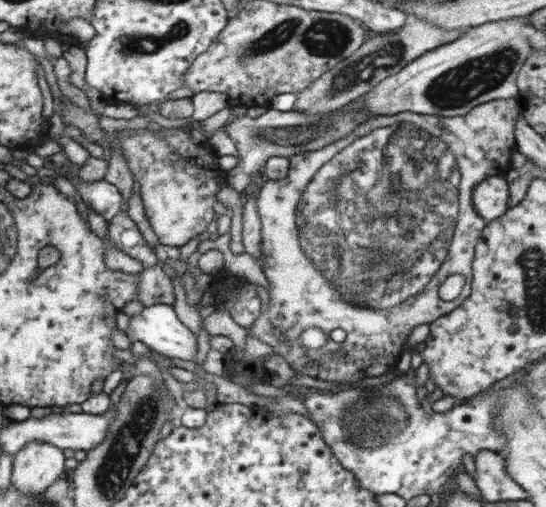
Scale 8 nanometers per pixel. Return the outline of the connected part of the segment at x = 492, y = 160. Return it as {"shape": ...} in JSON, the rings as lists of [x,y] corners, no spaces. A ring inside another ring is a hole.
{"shape":[[[515,97],[515,98],[509,98],[509,99],[496,99],[496,100],[493,100],[493,101],[490,101],[490,102],[486,102],[486,103],[483,103],[483,105],[480,105],[480,106],[477,106],[477,107],[474,107],[474,109],[472,109],[472,110],[471,110],[471,111],[470,111],[470,112],[469,112],[469,113],[468,113],[468,114],[466,114],[466,115],[462,115],[462,116],[455,116],[455,117],[449,117],[449,118],[448,118],[448,117],[446,117],[446,118],[442,118],[442,117],[438,117],[438,116],[436,116],[436,115],[430,115],[430,116],[426,116],[426,115],[418,115],[418,114],[416,114],[416,113],[411,113],[411,112],[401,112],[401,113],[398,113],[398,114],[396,114],[396,115],[380,115],[380,116],[376,116],[376,117],[374,117],[374,118],[372,118],[372,119],[370,119],[370,120],[367,120],[367,121],[366,121],[366,123],[364,123],[364,124],[360,124],[360,126],[358,126],[358,128],[356,128],[356,130],[354,130],[354,131],[353,131],[353,132],[352,132],[352,133],[350,133],[350,135],[347,135],[347,136],[346,136],[346,137],[344,137],[344,138],[342,138],[342,139],[338,139],[338,141],[336,141],[336,142],[335,142],[335,143],[334,143],[334,144],[331,144],[331,145],[328,145],[328,146],[326,146],[326,147],[324,147],[324,148],[322,148],[322,149],[320,149],[320,150],[317,150],[317,151],[308,151],[308,152],[304,152],[304,153],[300,153],[300,154],[297,154],[297,155],[294,155],[294,156],[293,156],[293,157],[290,157],[290,158],[289,158],[289,170],[288,170],[288,175],[287,175],[287,177],[286,177],[286,178],[282,178],[282,179],[279,179],[279,180],[268,180],[268,179],[263,179],[263,180],[259,180],[259,182],[260,182],[260,184],[259,184],[259,187],[258,187],[258,189],[256,189],[256,192],[257,192],[257,193],[256,193],[256,200],[257,200],[257,211],[258,211],[258,216],[259,216],[259,218],[260,218],[260,222],[261,222],[261,252],[262,252],[262,253],[263,253],[263,256],[264,256],[264,257],[265,257],[265,262],[264,262],[264,265],[263,265],[263,267],[262,267],[262,268],[263,268],[263,272],[264,272],[264,273],[265,273],[265,275],[266,275],[266,277],[267,277],[267,279],[268,279],[268,281],[269,281],[269,283],[270,283],[270,291],[269,291],[269,303],[268,303],[268,308],[266,308],[266,312],[261,312],[261,314],[260,314],[260,315],[259,315],[259,318],[258,318],[258,319],[257,319],[257,320],[256,320],[256,321],[255,321],[255,324],[254,324],[254,325],[253,325],[253,326],[252,326],[252,327],[251,327],[251,329],[248,329],[248,334],[250,334],[250,335],[251,335],[251,336],[254,336],[254,337],[257,337],[257,338],[258,338],[258,339],[259,339],[259,340],[260,340],[260,341],[263,341],[263,342],[264,342],[264,343],[267,343],[267,344],[268,344],[268,345],[271,345],[271,346],[272,346],[272,347],[273,347],[273,348],[274,348],[274,349],[275,349],[275,353],[278,353],[278,355],[280,355],[280,356],[281,356],[281,357],[282,357],[282,358],[284,358],[284,360],[286,360],[286,362],[287,362],[287,363],[288,363],[288,365],[290,365],[290,368],[292,368],[292,369],[295,369],[295,370],[296,370],[296,371],[299,371],[299,372],[300,372],[300,373],[302,373],[302,374],[301,374],[301,375],[310,375],[310,377],[315,377],[315,378],[317,378],[317,379],[322,379],[322,381],[336,381],[336,382],[342,382],[342,384],[343,384],[343,385],[346,385],[346,384],[349,384],[349,383],[352,383],[352,384],[353,384],[353,383],[354,383],[354,382],[357,382],[357,381],[358,381],[358,380],[362,380],[362,379],[364,379],[364,378],[365,378],[365,377],[374,377],[374,376],[380,376],[380,375],[382,375],[382,374],[385,374],[385,373],[389,373],[389,374],[390,374],[390,373],[391,373],[391,372],[393,372],[393,370],[395,370],[395,368],[396,368],[396,366],[397,366],[397,364],[398,364],[398,361],[399,361],[399,359],[400,359],[400,357],[401,357],[401,354],[402,354],[402,353],[403,353],[403,351],[404,351],[404,344],[405,344],[405,341],[407,341],[407,339],[408,339],[408,337],[409,337],[409,335],[410,335],[410,333],[411,333],[411,332],[412,332],[412,330],[413,330],[413,329],[414,329],[414,327],[416,327],[416,326],[417,326],[417,325],[422,325],[422,323],[427,323],[427,324],[429,324],[429,323],[430,323],[430,322],[433,322],[433,321],[434,321],[434,320],[435,320],[435,319],[438,319],[438,318],[439,318],[439,317],[442,317],[442,315],[446,315],[446,314],[447,314],[447,313],[451,313],[451,311],[452,311],[452,310],[453,310],[453,309],[456,309],[456,308],[457,308],[457,307],[458,307],[458,306],[459,306],[459,305],[460,305],[460,304],[462,304],[462,303],[463,303],[463,301],[464,301],[464,300],[465,300],[465,299],[466,299],[466,298],[467,298],[467,297],[468,297],[468,296],[469,296],[469,295],[470,295],[470,294],[471,294],[471,281],[472,281],[472,280],[473,280],[473,273],[472,273],[472,264],[473,264],[473,259],[474,259],[474,256],[475,256],[475,251],[476,251],[476,244],[477,244],[477,243],[478,243],[478,240],[479,240],[479,237],[480,237],[480,234],[482,234],[482,231],[483,231],[483,230],[484,230],[484,227],[486,227],[486,225],[487,225],[487,222],[486,222],[486,221],[485,221],[485,220],[484,220],[484,219],[482,219],[482,217],[480,217],[480,215],[478,215],[478,211],[476,211],[476,210],[475,210],[475,209],[474,209],[474,206],[473,206],[473,189],[474,189],[474,186],[476,186],[476,185],[477,185],[477,183],[478,183],[478,182],[481,182],[481,181],[482,181],[482,180],[485,180],[485,179],[486,179],[486,178],[487,178],[487,177],[490,177],[490,176],[502,176],[502,177],[504,177],[504,176],[509,176],[509,175],[508,175],[508,171],[511,171],[511,170],[513,170],[513,168],[512,168],[512,166],[511,166],[511,165],[510,165],[510,162],[509,162],[509,161],[510,161],[510,158],[511,158],[511,156],[512,156],[512,154],[513,154],[513,153],[514,153],[514,152],[516,152],[516,151],[517,151],[517,142],[516,142],[516,139],[515,139],[515,135],[514,135],[514,126],[515,126],[515,125],[516,125],[516,121],[518,121],[518,116],[519,116],[519,115],[520,115],[520,114],[521,114],[521,113],[520,113],[520,108],[519,108],[519,99],[518,99],[518,97]],[[400,197],[402,197],[402,199],[404,199],[404,197],[406,197],[406,199],[408,199],[408,201],[409,201],[409,202],[414,202],[414,211],[412,211],[412,213],[416,213],[416,217],[412,217],[412,223],[414,223],[414,225],[400,225],[400,227],[399,227],[399,226],[398,226],[398,225],[397,225],[397,226],[396,226],[396,225],[395,225],[395,224],[394,224],[394,226],[393,226],[393,225],[388,225],[388,213],[389,213],[389,216],[391,216],[391,217],[392,217],[392,216],[393,216],[393,215],[392,215],[392,214],[394,214],[394,213],[395,213],[395,212],[396,212],[396,210],[397,210],[397,208],[398,208],[398,207],[399,207],[399,205],[402,205],[402,203],[400,203],[400,201],[401,201],[401,199],[400,199]],[[428,209],[431,209],[431,210],[432,210],[432,211],[433,211],[433,212],[435,212],[435,213],[440,213],[440,216],[442,216],[442,217],[445,217],[445,216],[447,216],[447,215],[450,215],[450,217],[451,217],[451,218],[454,218],[454,219],[456,219],[456,221],[455,221],[455,223],[456,223],[456,227],[455,227],[455,229],[454,229],[454,231],[453,231],[453,237],[452,237],[452,241],[450,241],[450,247],[449,247],[449,250],[448,250],[448,251],[447,251],[447,252],[448,252],[448,254],[447,254],[447,256],[446,256],[446,258],[445,258],[445,260],[444,260],[444,262],[443,262],[443,263],[442,263],[442,265],[441,265],[441,266],[440,266],[440,267],[439,267],[439,268],[438,268],[438,271],[437,271],[437,272],[436,272],[436,273],[435,273],[435,275],[430,275],[430,277],[428,277],[428,269],[420,269],[420,265],[418,265],[418,267],[414,267],[414,269],[412,269],[412,271],[414,271],[414,273],[407,273],[407,276],[412,276],[412,277],[416,277],[416,278],[415,278],[415,279],[412,279],[412,280],[408,280],[408,281],[413,281],[413,282],[417,282],[417,283],[426,283],[426,287],[424,287],[424,289],[422,289],[422,291],[419,291],[419,292],[418,292],[418,293],[415,293],[415,294],[414,294],[414,295],[411,295],[411,296],[410,296],[410,295],[408,295],[408,296],[407,296],[407,297],[406,297],[406,296],[405,296],[405,297],[403,297],[403,296],[401,296],[401,295],[400,295],[400,293],[398,293],[398,295],[396,295],[396,293],[392,293],[392,292],[389,292],[389,291],[386,291],[386,292],[385,292],[385,293],[384,293],[384,295],[383,295],[383,296],[382,296],[382,305],[384,305],[384,303],[396,303],[396,305],[395,305],[395,306],[392,306],[392,307],[389,307],[389,308],[386,308],[386,309],[378,309],[378,308],[376,308],[376,307],[372,307],[372,306],[371,306],[371,305],[366,305],[366,300],[365,300],[365,294],[366,294],[366,293],[367,293],[367,290],[368,290],[368,285],[367,285],[367,284],[366,284],[366,283],[365,283],[365,282],[364,282],[364,281],[365,281],[365,279],[366,279],[366,275],[367,275],[367,272],[368,272],[368,271],[369,271],[369,270],[370,270],[370,269],[371,269],[371,268],[373,268],[373,267],[374,267],[374,258],[375,258],[375,257],[376,257],[376,253],[374,253],[374,251],[378,251],[378,249],[370,249],[370,245],[372,245],[372,243],[376,243],[376,241],[382,241],[382,237],[386,237],[386,239],[384,239],[384,241],[386,241],[386,243],[388,243],[388,242],[389,242],[389,241],[390,241],[390,233],[392,233],[392,234],[394,234],[394,235],[392,235],[392,237],[394,237],[394,238],[395,238],[395,239],[396,239],[396,238],[398,238],[398,237],[401,237],[401,236],[404,236],[404,235],[405,235],[405,234],[406,234],[406,235],[408,235],[408,234],[412,234],[412,236],[413,236],[413,237],[414,237],[414,235],[420,235],[420,236],[422,236],[422,239],[425,239],[425,237],[423,237],[423,235],[422,235],[422,234],[423,234],[423,232],[422,232],[422,231],[423,231],[423,229],[424,229],[424,227],[425,227],[425,225],[428,225],[428,226],[429,226],[429,225],[433,225],[433,226],[434,226],[434,225],[435,225],[435,226],[436,226],[436,225],[438,225],[438,224],[436,224],[436,223],[437,223],[437,222],[432,222],[432,219],[430,219],[430,218],[429,218],[429,216],[428,216],[428,215],[427,215],[427,214],[426,214],[426,212],[425,212],[425,211],[426,211],[426,210],[428,210]],[[456,274],[458,274],[458,275],[463,275],[463,276],[464,276],[464,279],[465,279],[465,284],[464,284],[464,287],[463,287],[463,288],[462,288],[462,291],[461,291],[461,294],[460,294],[460,295],[459,295],[459,296],[458,296],[458,297],[457,297],[457,298],[456,298],[456,299],[453,299],[453,300],[452,300],[452,301],[444,301],[444,300],[443,300],[443,299],[440,299],[440,296],[439,296],[439,287],[440,287],[440,285],[441,285],[441,283],[442,283],[442,282],[443,282],[443,281],[444,281],[444,280],[445,280],[445,279],[446,279],[446,278],[447,278],[447,277],[448,277],[448,276],[451,276],[451,275],[456,275]],[[309,327],[312,327],[312,328],[320,328],[320,329],[321,329],[321,330],[322,330],[322,331],[323,331],[323,332],[324,332],[324,333],[325,333],[325,335],[330,335],[330,332],[331,332],[331,331],[332,331],[332,330],[333,330],[333,329],[343,329],[343,330],[344,330],[344,331],[346,331],[346,333],[348,333],[348,339],[345,339],[345,340],[344,340],[344,341],[343,341],[343,342],[344,342],[344,347],[348,347],[348,343],[352,343],[352,335],[364,335],[364,337],[362,337],[362,339],[356,339],[356,337],[354,337],[354,345],[356,345],[356,343],[360,343],[360,345],[362,345],[362,347],[364,347],[364,353],[362,353],[362,351],[360,351],[360,353],[358,353],[358,351],[356,351],[356,353],[352,353],[352,361],[350,361],[350,365],[348,365],[348,367],[318,367],[318,359],[322,359],[322,350],[321,350],[321,349],[314,349],[314,348],[307,348],[307,347],[306,347],[306,346],[304,346],[304,344],[303,344],[303,343],[302,343],[302,340],[301,340],[301,338],[300,338],[300,335],[302,335],[302,332],[303,332],[303,331],[306,331],[306,329],[308,329],[308,328],[309,328]],[[279,335],[283,335],[283,337],[285,337],[285,342],[283,342],[283,341],[282,341],[282,340],[281,340],[281,339],[280,339],[280,338],[279,338]]]}

